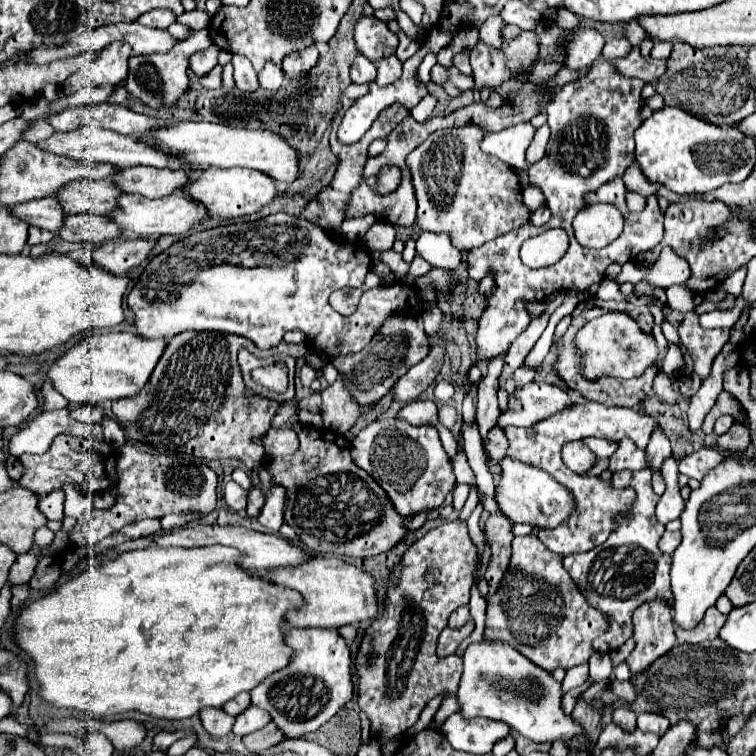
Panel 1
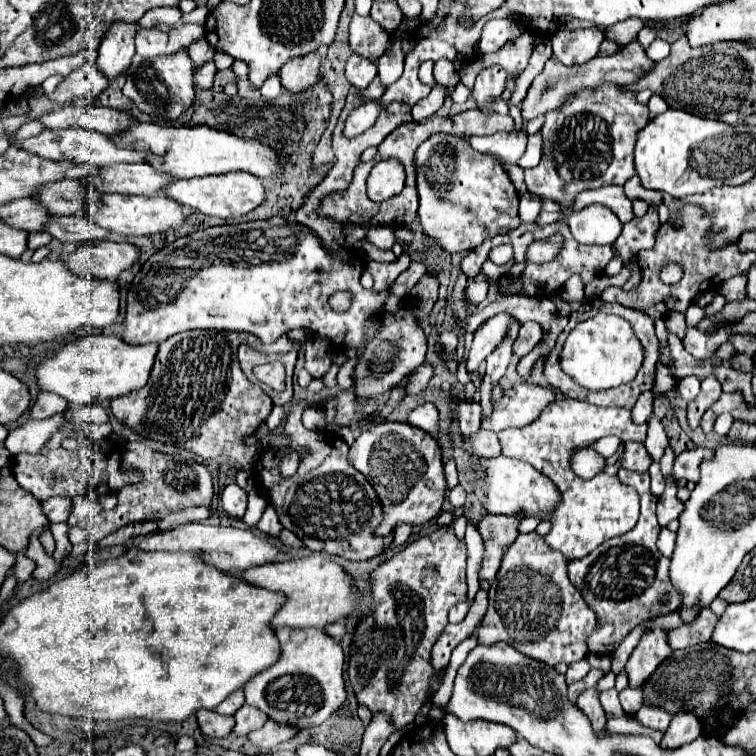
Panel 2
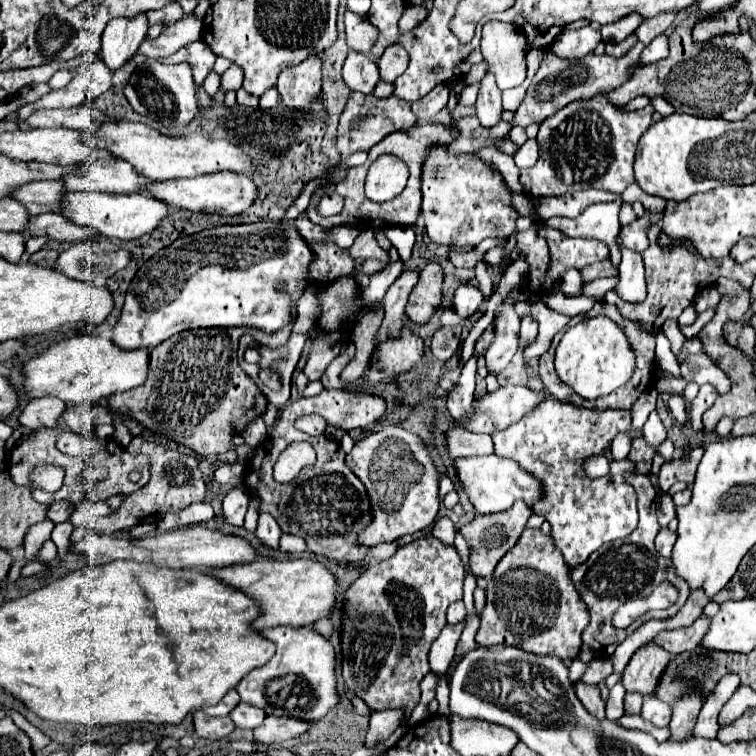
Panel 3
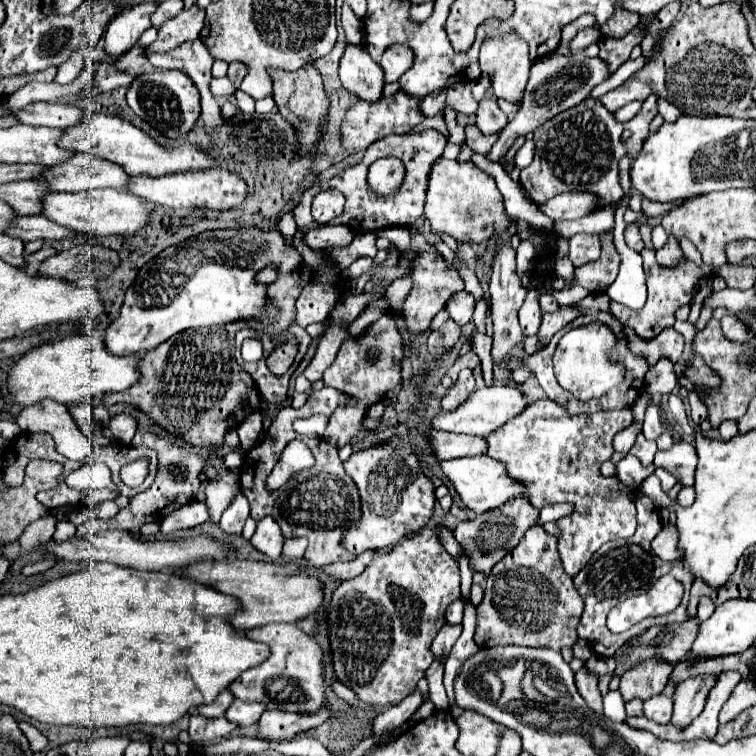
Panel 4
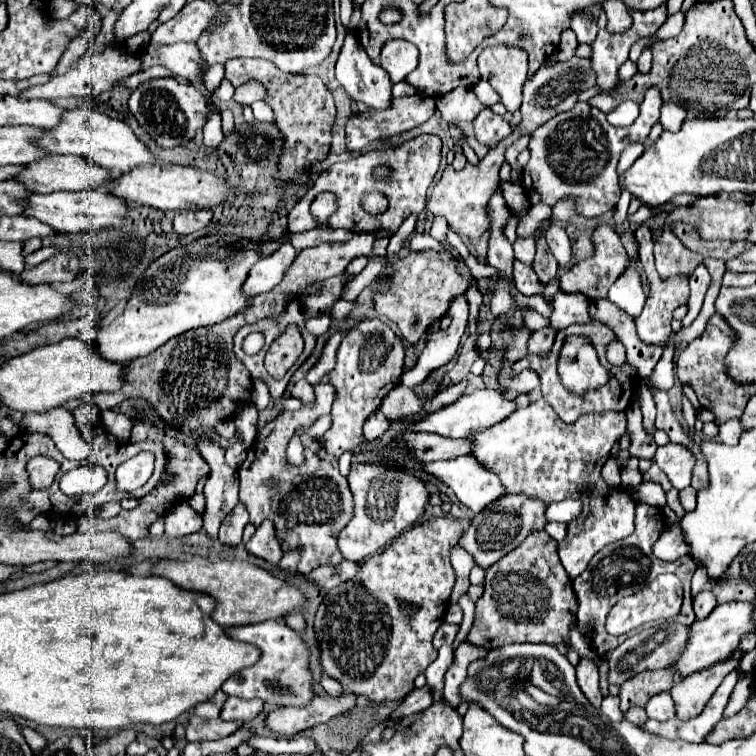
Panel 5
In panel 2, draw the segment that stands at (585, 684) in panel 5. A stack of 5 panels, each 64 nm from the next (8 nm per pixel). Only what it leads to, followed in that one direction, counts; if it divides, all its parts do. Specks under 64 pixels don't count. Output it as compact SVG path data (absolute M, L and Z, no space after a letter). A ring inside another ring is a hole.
M594 688L582 692L582 694L578 696L576 706L582 710L582 714L588 716L588 720L592 722L592 728L594 728L596 732L602 732L602 728L604 728L604 724L606 724L606 714L604 714L604 710L602 710L602 706L600 706L598 692L596 692Z

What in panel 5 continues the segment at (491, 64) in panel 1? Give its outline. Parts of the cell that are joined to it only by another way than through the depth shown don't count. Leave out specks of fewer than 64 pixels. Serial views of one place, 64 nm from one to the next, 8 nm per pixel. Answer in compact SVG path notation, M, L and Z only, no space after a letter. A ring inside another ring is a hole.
M484 108L484 110L474 118L474 134L476 134L476 138L478 138L480 142L488 144L490 148L492 148L492 144L496 144L496 140L502 140L504 136L508 136L508 132L510 132L510 122L504 120L504 116L494 114L490 108Z

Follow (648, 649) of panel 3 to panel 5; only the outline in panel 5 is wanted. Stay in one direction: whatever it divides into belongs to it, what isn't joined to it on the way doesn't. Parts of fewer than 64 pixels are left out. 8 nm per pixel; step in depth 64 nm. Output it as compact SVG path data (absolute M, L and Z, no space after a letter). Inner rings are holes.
M662 668L662 670L644 670L626 680L620 686L620 708L626 712L632 704L644 706L654 694L670 690L674 684L672 680L672 668Z

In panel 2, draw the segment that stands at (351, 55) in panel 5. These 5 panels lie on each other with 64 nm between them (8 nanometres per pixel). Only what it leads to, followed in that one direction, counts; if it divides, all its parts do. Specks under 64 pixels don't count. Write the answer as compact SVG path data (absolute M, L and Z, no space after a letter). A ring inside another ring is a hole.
M352 54L346 64L346 78L354 88L366 88L376 78L376 64L368 58Z

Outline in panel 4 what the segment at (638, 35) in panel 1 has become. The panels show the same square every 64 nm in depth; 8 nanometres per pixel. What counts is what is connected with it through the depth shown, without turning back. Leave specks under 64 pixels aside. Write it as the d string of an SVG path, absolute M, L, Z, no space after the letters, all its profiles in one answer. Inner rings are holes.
M618 12L614 16L614 20L610 20L608 24L604 24L600 28L602 36L606 38L624 38L630 30L634 30L640 22L640 16L632 14L632 12Z

